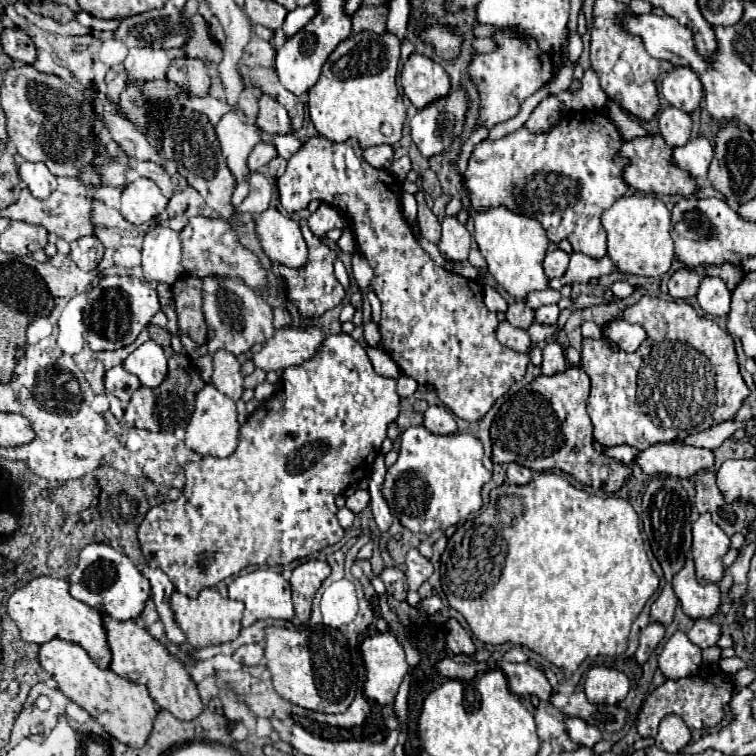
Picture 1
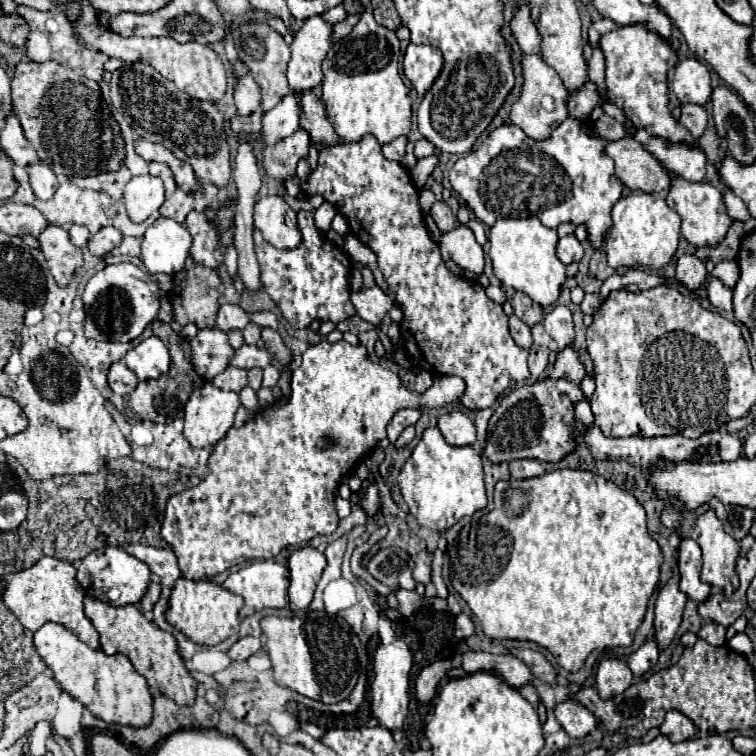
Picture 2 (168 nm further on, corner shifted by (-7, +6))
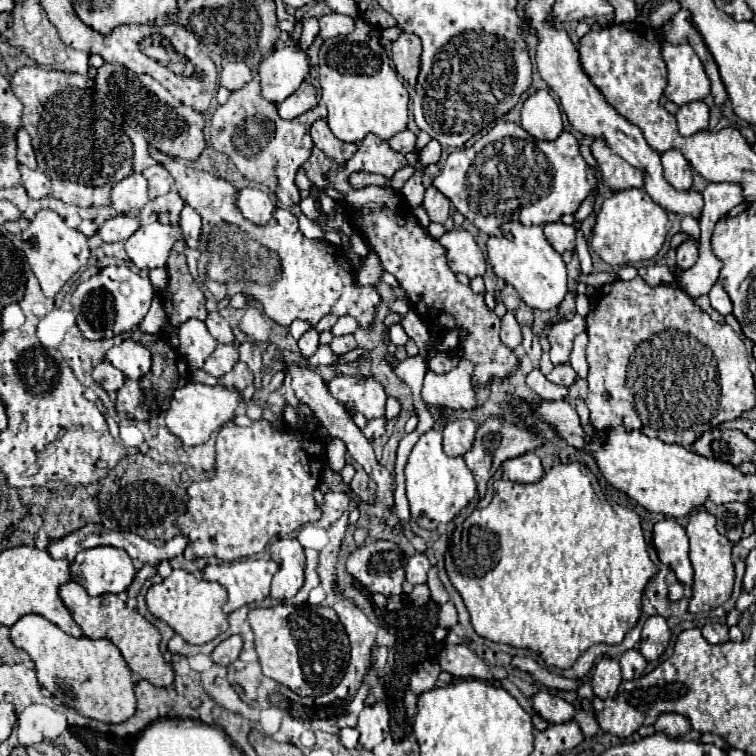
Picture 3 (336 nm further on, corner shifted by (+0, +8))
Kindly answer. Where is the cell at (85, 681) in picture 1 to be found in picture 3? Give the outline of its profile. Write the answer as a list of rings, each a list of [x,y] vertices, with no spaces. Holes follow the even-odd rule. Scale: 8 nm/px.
[[[24,615],[10,629],[10,639],[16,647],[24,649],[38,673],[38,683],[58,697],[66,707],[76,709],[84,717],[102,723],[122,723],[136,713],[134,679],[128,663],[116,645],[108,639],[72,637],[42,615]]]

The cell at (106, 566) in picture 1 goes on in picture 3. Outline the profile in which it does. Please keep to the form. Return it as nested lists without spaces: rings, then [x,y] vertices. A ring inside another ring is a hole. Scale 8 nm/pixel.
[[[94,547],[80,551],[70,565],[72,581],[82,585],[88,595],[122,593],[130,587],[136,567],[134,561],[116,547]]]

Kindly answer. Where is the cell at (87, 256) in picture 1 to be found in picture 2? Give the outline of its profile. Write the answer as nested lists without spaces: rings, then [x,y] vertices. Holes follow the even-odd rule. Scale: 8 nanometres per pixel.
[[[103,227],[103,229],[99,229],[99,233],[95,233],[95,235],[89,239],[87,249],[89,249],[93,255],[103,257],[103,255],[107,255],[109,251],[113,251],[121,241],[123,241],[123,235],[121,235],[119,229],[115,229],[115,227]]]

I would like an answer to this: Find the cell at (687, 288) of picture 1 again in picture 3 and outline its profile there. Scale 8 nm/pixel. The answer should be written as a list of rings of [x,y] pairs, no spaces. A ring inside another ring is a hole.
[[[690,239],[690,241],[682,243],[682,245],[676,249],[676,267],[678,267],[678,269],[690,269],[690,267],[696,263],[696,257],[698,257],[698,247],[696,247],[696,243]]]

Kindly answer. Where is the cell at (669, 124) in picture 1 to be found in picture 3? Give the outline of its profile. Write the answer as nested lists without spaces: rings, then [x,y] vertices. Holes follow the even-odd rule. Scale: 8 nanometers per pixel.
[[[692,101],[682,107],[678,107],[676,119],[678,119],[678,131],[682,135],[694,135],[698,131],[704,131],[708,127],[708,105],[704,101]]]

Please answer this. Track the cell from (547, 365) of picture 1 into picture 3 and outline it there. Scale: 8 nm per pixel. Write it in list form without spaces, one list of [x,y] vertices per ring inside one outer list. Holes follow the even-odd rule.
[[[562,363],[562,365],[556,365],[548,375],[546,375],[548,381],[552,383],[558,383],[558,385],[572,385],[576,381],[576,373],[574,369],[570,367],[570,363]]]

